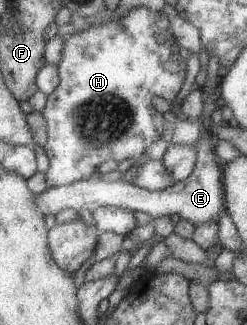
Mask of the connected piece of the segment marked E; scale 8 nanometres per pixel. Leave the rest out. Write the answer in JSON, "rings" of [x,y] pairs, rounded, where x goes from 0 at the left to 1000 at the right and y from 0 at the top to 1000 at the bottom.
{"rings":[[[826,274],[826,335],[806,366],[822,397],[810,431],[785,446],[794,452],[794,498],[765,545],[709,560],[696,572],[652,588],[603,588],[530,560],[502,560],[482,551],[457,560],[429,560],[397,548],[381,532],[348,554],[312,554],[283,566],[243,572],[186,575],[174,588],[146,597],[138,628],[150,649],[178,671],[182,662],[223,662],[239,646],[287,640],[308,652],[328,646],[372,649],[401,634],[466,634],[538,649],[575,649],[623,671],[660,662],[717,662],[745,677],[769,680],[785,695],[838,683],[879,686],[891,646],[907,646],[907,594],[899,585],[899,554],[879,542],[874,480],[866,474],[870,434],[862,415],[842,397],[854,378],[850,354],[866,329],[879,326],[879,277],[866,277],[858,295],[842,295]]]}

